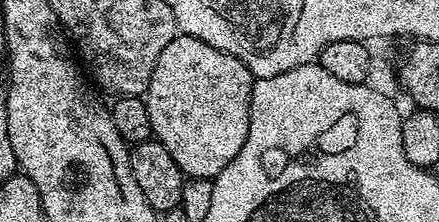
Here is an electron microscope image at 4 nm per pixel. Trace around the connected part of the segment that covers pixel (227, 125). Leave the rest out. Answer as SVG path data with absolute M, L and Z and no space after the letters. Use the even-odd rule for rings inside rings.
M178 34L170 46L158 54L158 62L146 93L150 126L153 137L166 146L166 150L170 150L170 158L178 162L185 177L212 180L231 162L234 154L242 150L248 133L253 83L253 74L242 61L228 52L214 50L214 46L206 46L206 42L198 38Z

